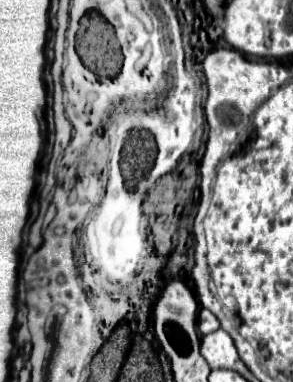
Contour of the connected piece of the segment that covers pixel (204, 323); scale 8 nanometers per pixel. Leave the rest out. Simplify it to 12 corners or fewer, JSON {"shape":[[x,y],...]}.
{"shape":[[202,309],[198,315],[200,335],[208,335],[220,329],[214,313]]}

